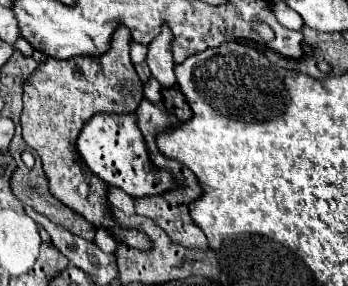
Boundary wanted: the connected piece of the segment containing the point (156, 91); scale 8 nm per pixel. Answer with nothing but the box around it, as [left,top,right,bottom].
[142,78,160,102]

